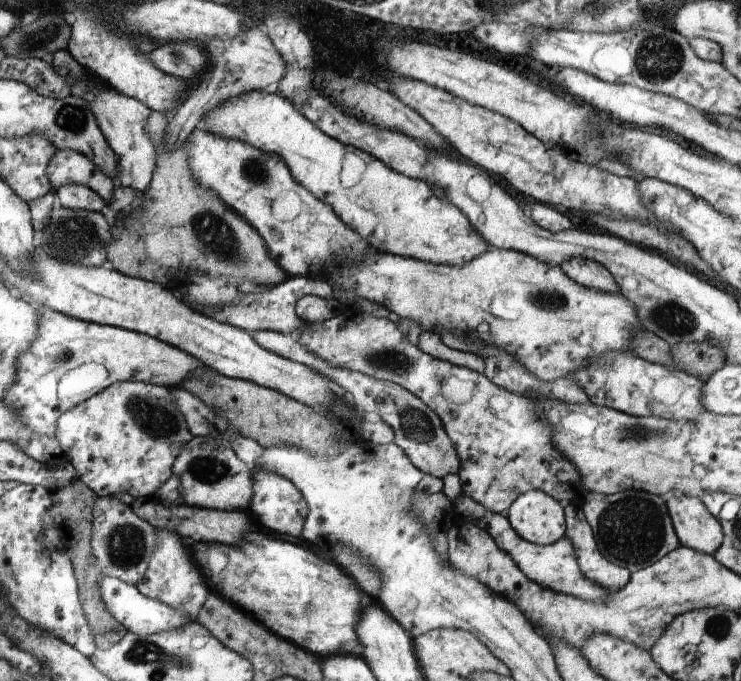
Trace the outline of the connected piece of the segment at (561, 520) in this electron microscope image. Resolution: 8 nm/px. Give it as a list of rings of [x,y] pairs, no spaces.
[[[544,491],[521,494],[505,515],[510,526],[528,542],[550,545],[565,538],[565,507]]]

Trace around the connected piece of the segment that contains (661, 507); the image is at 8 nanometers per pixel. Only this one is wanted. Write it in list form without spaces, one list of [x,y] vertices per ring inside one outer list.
[[[628,489],[611,495],[593,494],[589,501],[584,504],[583,512],[592,532],[596,535],[597,545],[600,547],[601,553],[616,566],[626,567],[626,570],[633,574],[637,570],[652,566],[655,561],[672,553],[681,545],[666,503],[667,496],[662,497],[644,491]]]

